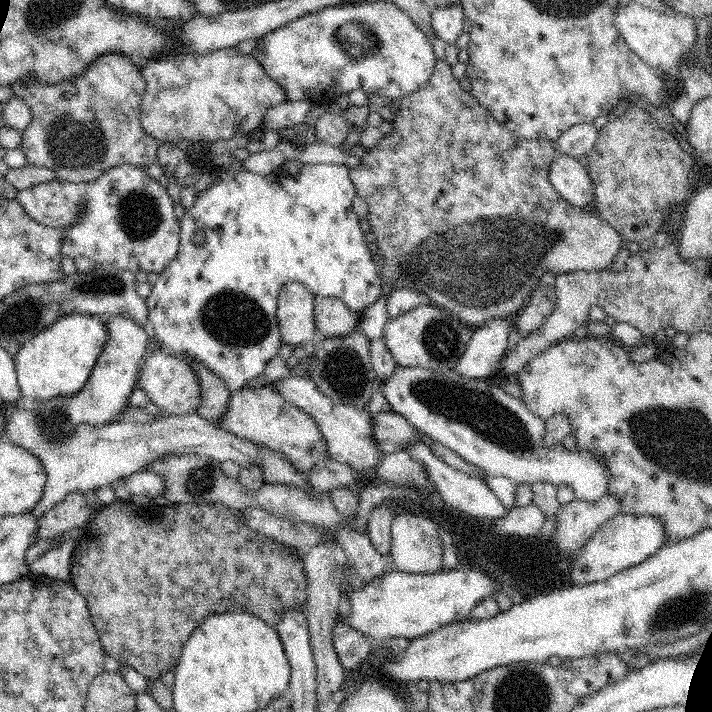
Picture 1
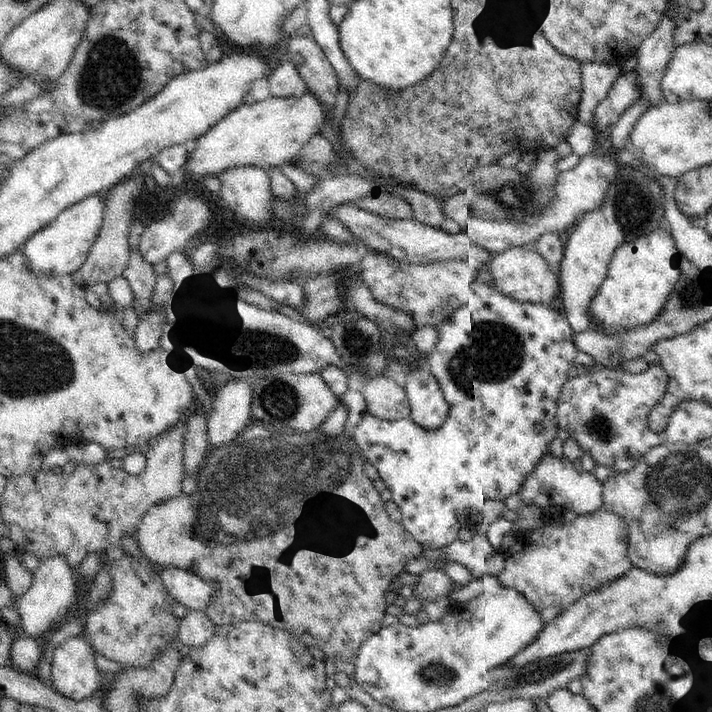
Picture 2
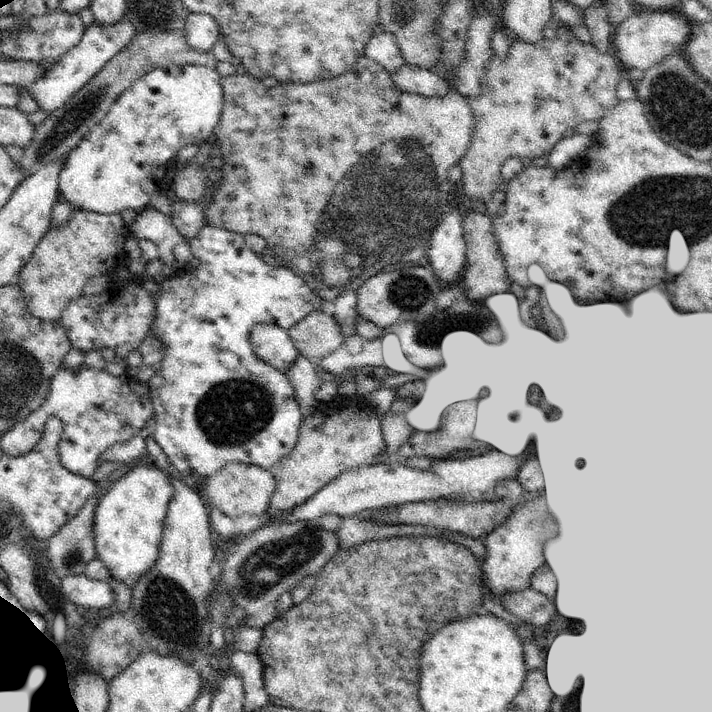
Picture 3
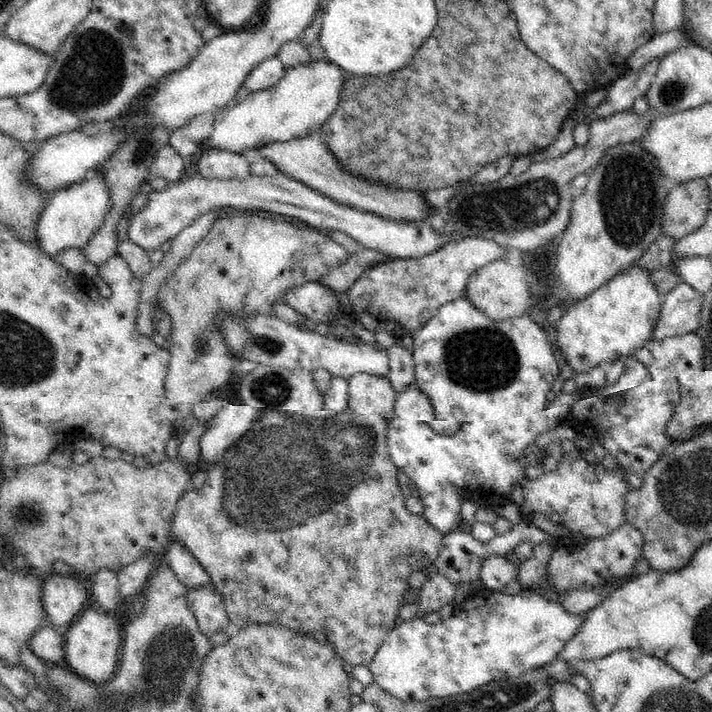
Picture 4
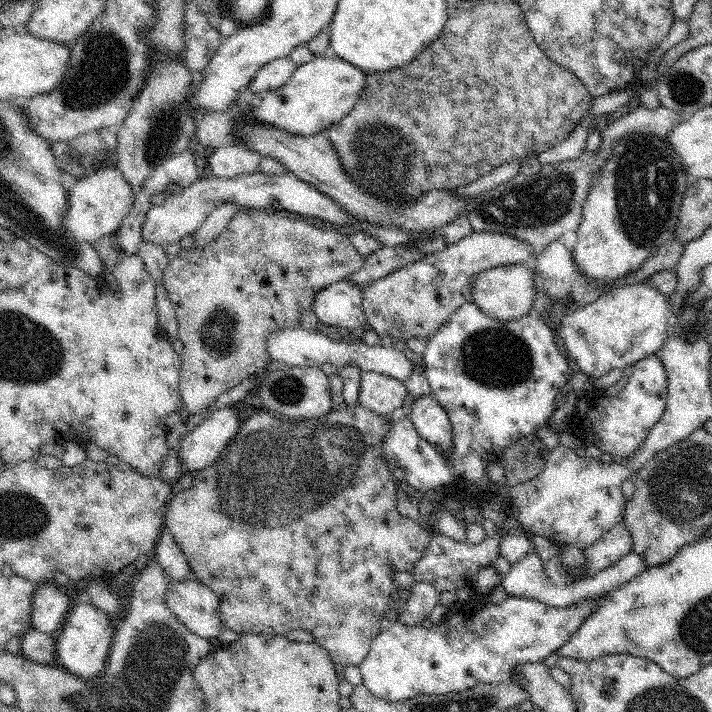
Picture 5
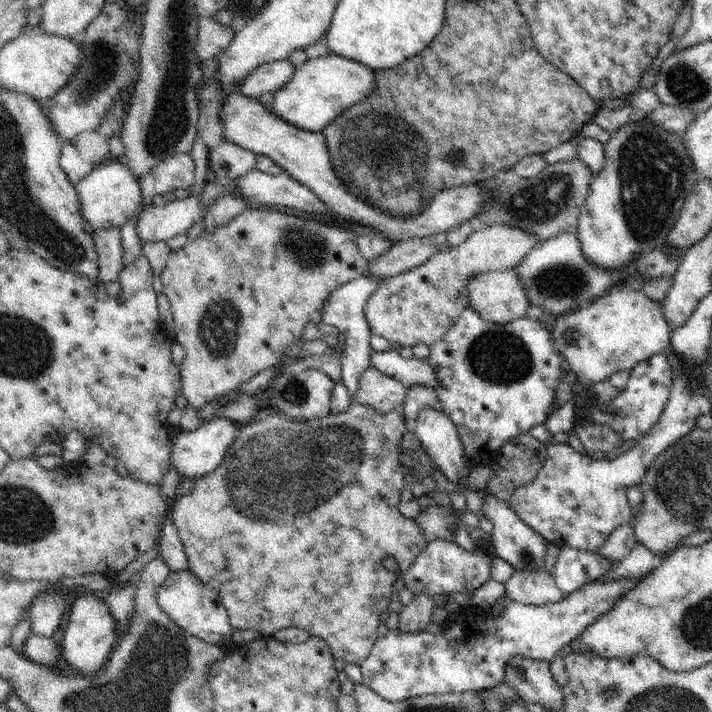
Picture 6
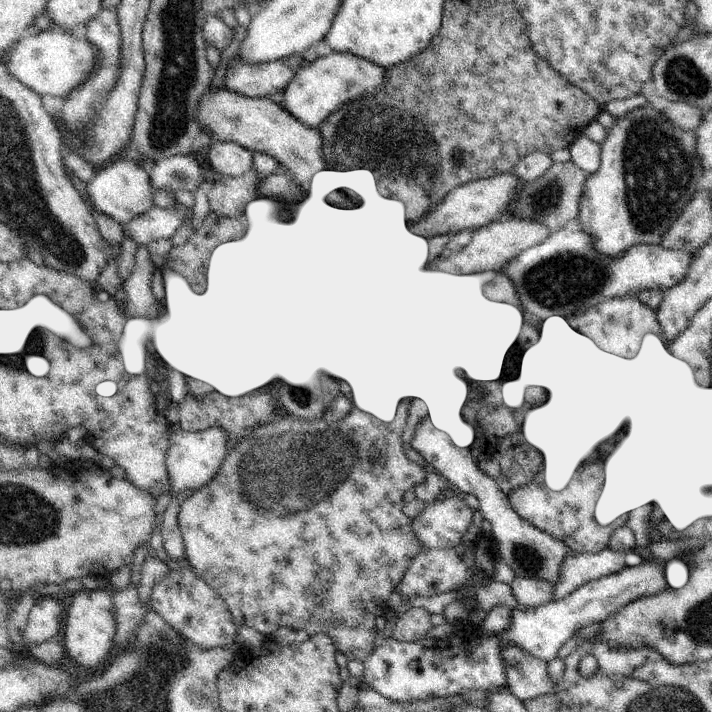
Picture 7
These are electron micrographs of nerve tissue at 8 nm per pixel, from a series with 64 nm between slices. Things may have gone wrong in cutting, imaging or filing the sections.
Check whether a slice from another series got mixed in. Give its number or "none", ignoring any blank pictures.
none

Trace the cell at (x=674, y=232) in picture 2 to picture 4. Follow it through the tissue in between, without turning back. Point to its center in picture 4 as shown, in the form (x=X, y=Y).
(x=699, y=273)

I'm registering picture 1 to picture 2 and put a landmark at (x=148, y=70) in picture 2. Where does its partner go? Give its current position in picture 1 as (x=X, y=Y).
(x=484, y=693)

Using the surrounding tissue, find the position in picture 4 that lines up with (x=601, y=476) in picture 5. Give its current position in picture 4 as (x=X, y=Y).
(x=613, y=475)

